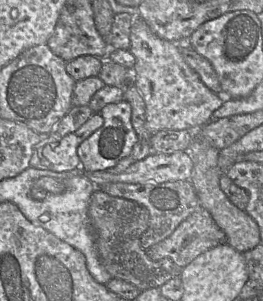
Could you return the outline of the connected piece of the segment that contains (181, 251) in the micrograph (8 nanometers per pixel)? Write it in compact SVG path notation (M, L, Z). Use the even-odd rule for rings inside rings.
M199 205L169 237L149 247L145 253L150 260L169 258L184 268L200 254L225 242L224 231L210 213Z

